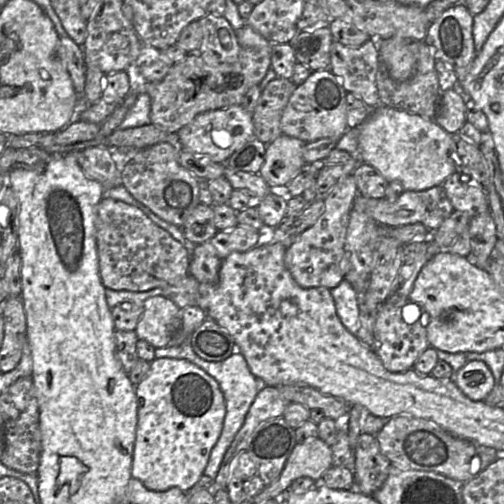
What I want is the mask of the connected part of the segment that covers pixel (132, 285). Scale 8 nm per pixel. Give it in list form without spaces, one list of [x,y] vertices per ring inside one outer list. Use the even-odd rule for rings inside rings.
[[[103,198],[97,208],[95,226],[99,274],[105,288],[131,292],[161,288],[179,309],[199,305],[200,283],[189,273],[189,253],[140,209]]]

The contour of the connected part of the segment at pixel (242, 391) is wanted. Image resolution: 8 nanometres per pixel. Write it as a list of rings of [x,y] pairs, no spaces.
[[[190,340],[185,341],[178,346],[166,346],[163,348],[156,348],[154,351],[156,358],[174,358],[185,359],[192,364],[198,366],[208,375],[213,377],[219,384],[226,403],[226,414],[223,422],[223,428],[218,441],[211,450],[207,466],[205,467],[203,475],[215,480],[223,457],[231,445],[235,435],[242,427],[245,417],[249,411],[261,386],[259,380],[252,374],[245,357],[240,352],[234,352],[228,358],[220,362],[206,361],[196,355],[190,344]]]

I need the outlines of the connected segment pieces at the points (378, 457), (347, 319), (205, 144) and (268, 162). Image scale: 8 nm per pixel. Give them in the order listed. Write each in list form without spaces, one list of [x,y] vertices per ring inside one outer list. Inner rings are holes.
[[[367,433],[359,435],[353,454],[354,490],[374,495],[388,477],[390,461],[381,453],[376,436]]]
[[[347,280],[330,290],[337,315],[344,327],[356,335],[360,326],[357,292]]]
[[[242,105],[207,111],[198,115],[178,132],[177,146],[195,154],[207,156],[216,163],[225,164],[228,158],[246,143],[256,139],[252,114]]]
[[[282,134],[266,147],[266,155],[259,175],[271,189],[282,189],[306,164],[303,150],[307,143]]]

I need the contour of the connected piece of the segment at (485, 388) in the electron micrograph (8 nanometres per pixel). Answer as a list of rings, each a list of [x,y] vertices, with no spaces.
[[[468,361],[454,373],[452,380],[472,401],[484,401],[494,386],[490,369],[480,361]]]

